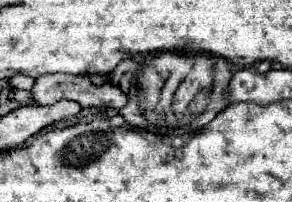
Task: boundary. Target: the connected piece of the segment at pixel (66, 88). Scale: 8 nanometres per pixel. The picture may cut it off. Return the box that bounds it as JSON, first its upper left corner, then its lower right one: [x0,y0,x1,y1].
[32,74,128,110]

